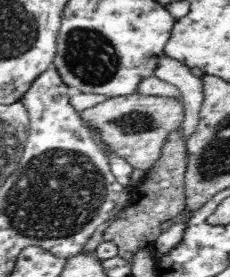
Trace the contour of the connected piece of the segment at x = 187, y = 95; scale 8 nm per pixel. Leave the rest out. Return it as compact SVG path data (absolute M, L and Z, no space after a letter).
M167 56L159 59L154 75L180 90L179 99L185 107L181 131L187 142L199 124L199 110L203 104L203 79L191 73L191 69L185 63Z

